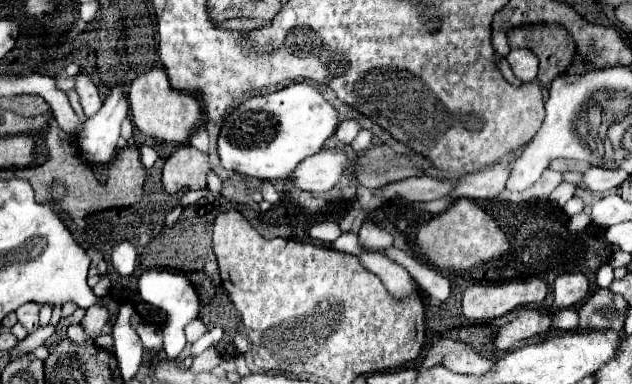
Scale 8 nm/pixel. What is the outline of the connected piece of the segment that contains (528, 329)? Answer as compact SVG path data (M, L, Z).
M523 310L515 320L503 324L497 330L495 346L499 350L509 350L525 338L545 334L549 330L549 324L551 324L551 316L543 316L537 310Z

